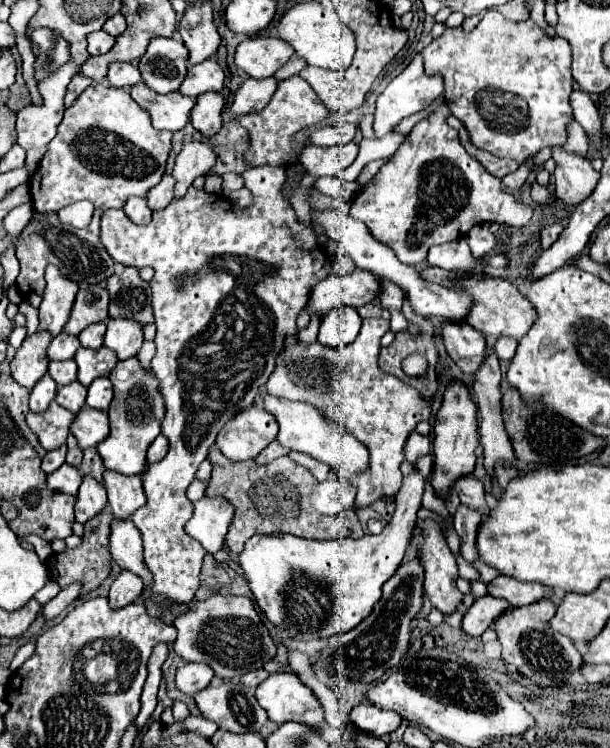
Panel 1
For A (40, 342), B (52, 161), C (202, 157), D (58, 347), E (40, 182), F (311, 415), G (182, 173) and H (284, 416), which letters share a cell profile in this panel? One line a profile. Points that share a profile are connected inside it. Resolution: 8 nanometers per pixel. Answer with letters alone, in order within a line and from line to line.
A
B E
C G
D
F H

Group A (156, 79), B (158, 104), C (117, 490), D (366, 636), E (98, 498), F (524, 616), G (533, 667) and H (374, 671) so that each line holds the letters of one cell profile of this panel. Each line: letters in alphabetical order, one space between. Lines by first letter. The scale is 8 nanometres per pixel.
A
B
C
D H
E
F G

